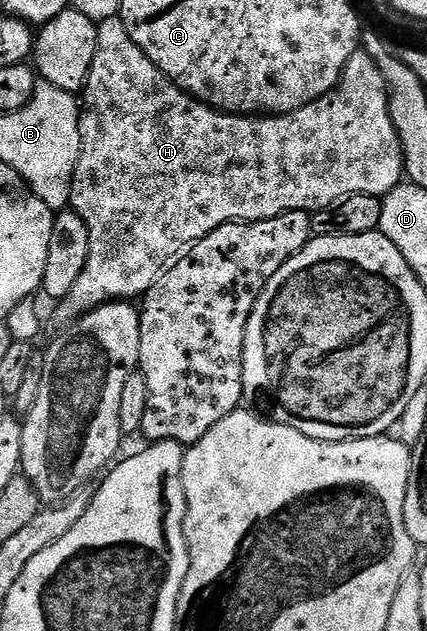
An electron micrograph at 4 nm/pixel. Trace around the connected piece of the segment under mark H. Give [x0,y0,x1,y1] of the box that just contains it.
[56,17,405,328]

